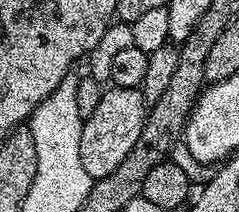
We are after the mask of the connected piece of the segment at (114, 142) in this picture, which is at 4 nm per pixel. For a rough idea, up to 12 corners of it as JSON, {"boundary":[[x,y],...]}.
{"boundary":[[105,88],[84,118],[86,175],[118,168],[142,135],[139,89]]}

